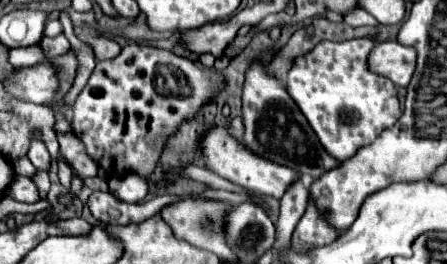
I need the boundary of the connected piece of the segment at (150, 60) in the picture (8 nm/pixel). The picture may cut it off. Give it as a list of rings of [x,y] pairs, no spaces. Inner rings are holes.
[[[127,44],[117,58],[97,62],[89,82],[79,92],[73,104],[73,126],[79,126],[79,140],[87,146],[87,154],[107,172],[107,176],[135,172],[147,178],[161,156],[167,136],[177,132],[183,120],[195,116],[203,104],[213,100],[215,94],[223,90],[223,84],[225,82],[221,76],[201,70],[191,60],[169,50]]]

